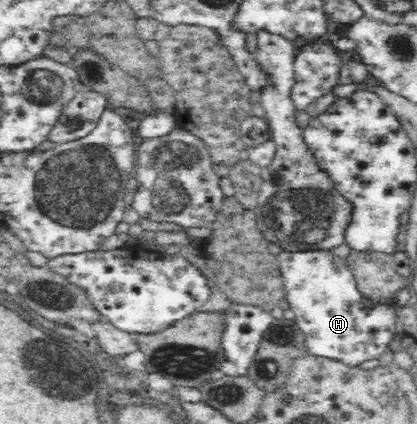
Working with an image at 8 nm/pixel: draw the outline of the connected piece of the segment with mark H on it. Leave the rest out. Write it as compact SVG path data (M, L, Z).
M284 250L276 255L284 282L286 300L295 316L294 322L305 334L305 349L313 356L341 360L342 363L357 367L366 360L378 358L389 350L396 329L394 310L386 301L378 301L375 306L363 306L363 294L357 289L357 280L344 258L327 250L309 250L309 252L291 252Z

